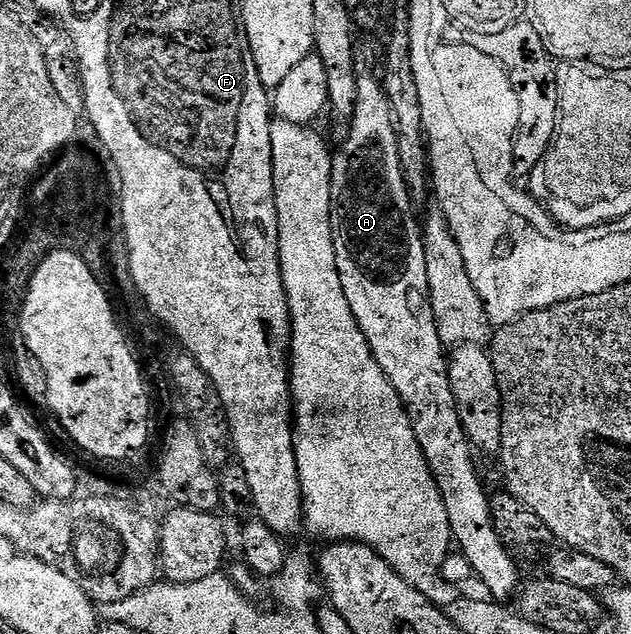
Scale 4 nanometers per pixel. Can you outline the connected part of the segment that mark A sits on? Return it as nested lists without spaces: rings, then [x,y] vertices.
[[[359,76],[355,111],[348,120],[348,126],[350,130],[347,131],[342,146],[333,154],[330,196],[332,239],[336,247],[336,267],[340,271],[340,287],[344,287],[344,299],[348,299],[352,315],[356,315],[356,323],[363,325],[364,339],[368,339],[376,363],[380,363],[384,375],[406,406],[418,445],[424,451],[438,490],[442,492],[453,544],[467,557],[473,576],[482,580],[483,587],[491,593],[489,596],[498,603],[509,602],[510,593],[512,597],[520,589],[518,565],[514,562],[514,553],[502,541],[493,525],[490,497],[482,490],[482,481],[478,478],[478,469],[473,461],[476,453],[466,437],[456,399],[453,397],[449,383],[448,353],[437,334],[436,319],[430,302],[425,247],[422,242],[423,226],[420,217],[414,214],[416,202],[410,197],[408,183],[405,182],[394,114],[391,113],[383,82],[377,76]]]

